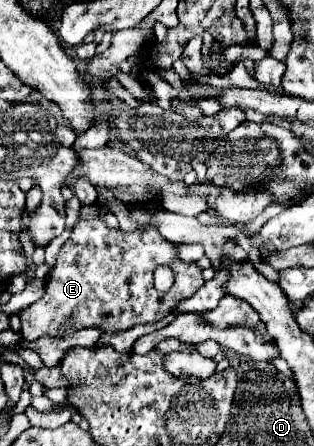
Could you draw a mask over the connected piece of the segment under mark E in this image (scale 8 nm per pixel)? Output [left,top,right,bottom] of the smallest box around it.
[20,217,202,341]

